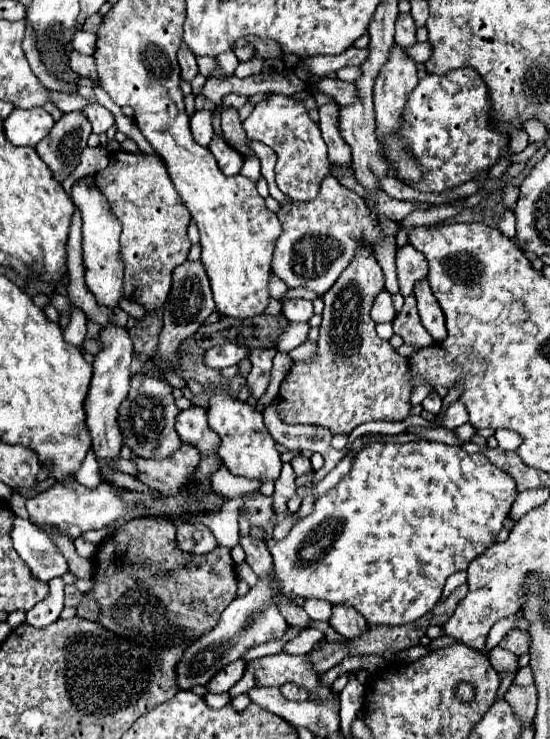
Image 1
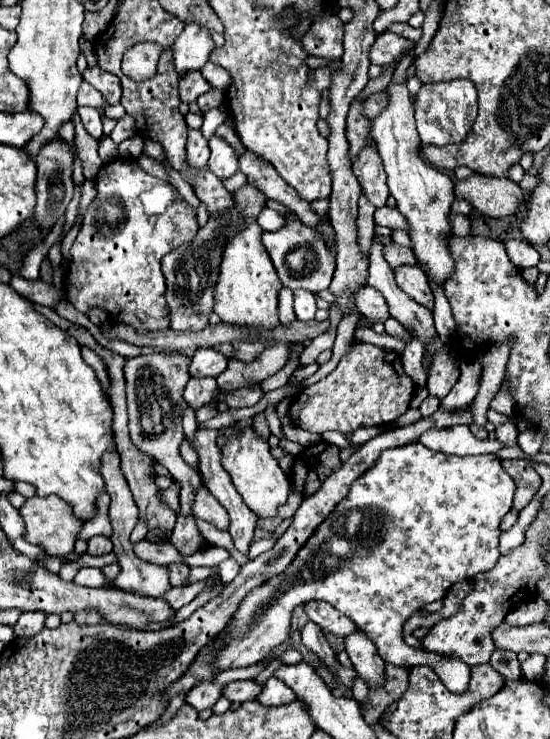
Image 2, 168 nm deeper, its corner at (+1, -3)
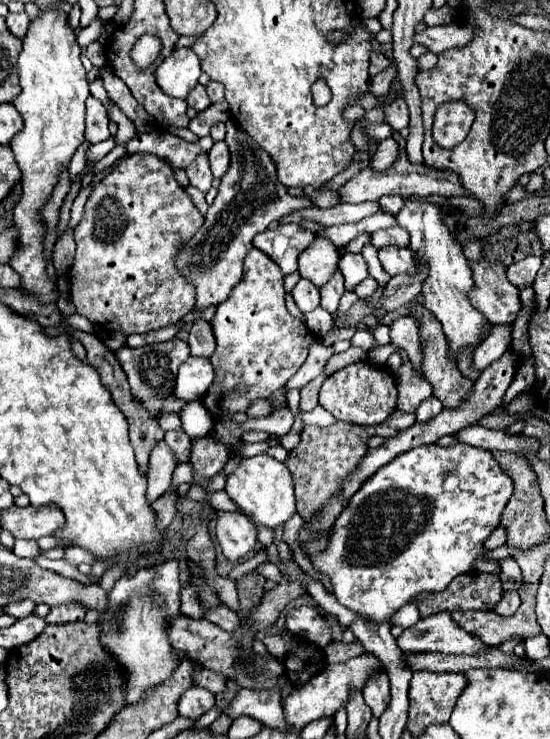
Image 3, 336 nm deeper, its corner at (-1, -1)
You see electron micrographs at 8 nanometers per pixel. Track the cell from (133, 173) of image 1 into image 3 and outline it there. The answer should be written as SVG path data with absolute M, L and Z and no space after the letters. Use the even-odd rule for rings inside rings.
M136 152L132 156L128 156L124 162L120 162L90 194L86 206L84 206L84 216L78 222L78 226L74 228L74 240L76 240L76 260L74 266L70 270L70 296L76 304L76 312L84 318L88 318L92 324L98 324L110 332L124 332L126 336L130 334L146 334L150 330L158 330L164 326L170 326L174 322L178 322L180 318L184 318L190 310L194 310L196 304L196 288L178 272L176 268L176 256L178 252L188 244L188 240L198 232L198 228L204 224L204 216L198 212L198 208L192 204L190 196L186 194L186 190L178 184L172 172L172 166L164 160L160 160L158 156L146 154L146 152Z

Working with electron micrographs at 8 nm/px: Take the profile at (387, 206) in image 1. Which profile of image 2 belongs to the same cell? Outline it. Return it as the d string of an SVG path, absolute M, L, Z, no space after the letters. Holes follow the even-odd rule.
M450 214L448 216L450 224L452 224L452 232L456 236L468 236L470 234L470 220L464 216L464 214Z

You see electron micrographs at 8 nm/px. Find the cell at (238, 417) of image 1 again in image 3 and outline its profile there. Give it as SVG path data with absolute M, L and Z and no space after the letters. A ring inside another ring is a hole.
M266 454L244 458L240 468L228 476L226 492L242 514L246 514L254 524L262 524L266 528L278 528L296 514L294 478L282 462Z

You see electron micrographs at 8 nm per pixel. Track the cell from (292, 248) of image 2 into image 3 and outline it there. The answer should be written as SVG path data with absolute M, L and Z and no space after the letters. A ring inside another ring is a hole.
M286 224L278 226L276 230L260 232L252 244L272 258L284 274L290 274L298 270L298 254L306 250L314 238L316 234L302 228L300 224Z

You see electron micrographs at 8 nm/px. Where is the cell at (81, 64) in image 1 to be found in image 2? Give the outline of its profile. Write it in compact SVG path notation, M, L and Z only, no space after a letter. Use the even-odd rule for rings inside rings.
M88 66L84 70L84 80L90 82L96 90L102 92L102 96L110 102L110 104L118 104L120 102L120 82L118 82L118 76L102 70L100 66ZM98 72L104 72L104 74L98 74Z

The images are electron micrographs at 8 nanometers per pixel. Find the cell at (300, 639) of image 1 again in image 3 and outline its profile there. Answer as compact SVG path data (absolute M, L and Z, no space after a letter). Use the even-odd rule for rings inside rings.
M192 686L180 696L178 714L184 718L190 718L190 720L198 720L212 706L214 706L214 694L200 686Z

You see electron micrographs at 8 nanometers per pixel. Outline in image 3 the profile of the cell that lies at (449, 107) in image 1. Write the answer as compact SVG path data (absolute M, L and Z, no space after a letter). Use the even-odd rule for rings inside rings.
M446 102L434 116L434 140L444 148L454 148L468 136L472 122L474 112L464 102Z

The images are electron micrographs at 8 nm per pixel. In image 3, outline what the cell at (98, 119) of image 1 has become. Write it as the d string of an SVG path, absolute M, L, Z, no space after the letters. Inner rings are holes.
M88 96L86 100L86 140L90 144L102 142L110 138L110 130L108 130L108 114L106 108L100 100L96 100L94 96Z

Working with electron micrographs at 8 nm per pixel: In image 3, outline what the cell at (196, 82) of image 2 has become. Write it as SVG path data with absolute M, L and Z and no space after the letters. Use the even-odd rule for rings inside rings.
M198 84L198 86L188 94L186 102L188 102L188 106L192 106L192 108L198 110L198 112L206 110L206 108L210 106L210 98L208 98L208 94L206 94L206 88L204 88L202 84Z

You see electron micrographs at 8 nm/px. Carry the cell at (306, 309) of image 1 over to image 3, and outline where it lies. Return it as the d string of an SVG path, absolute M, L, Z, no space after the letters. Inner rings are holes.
M300 280L294 290L292 290L294 302L302 312L310 312L314 308L320 306L320 296L318 296L318 288L310 282L310 280Z

